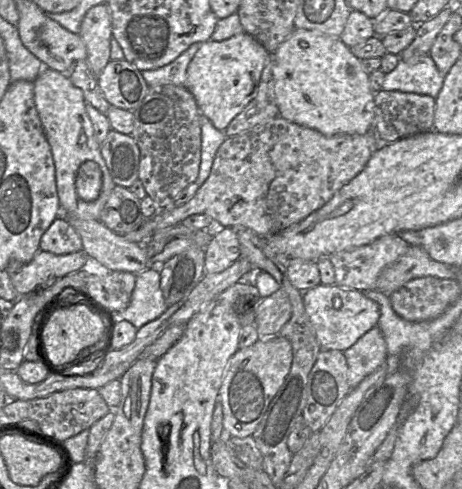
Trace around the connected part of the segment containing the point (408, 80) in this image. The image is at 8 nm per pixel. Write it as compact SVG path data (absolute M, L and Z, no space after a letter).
M428 54L415 64L400 60L396 68L385 75L381 89L427 95L436 99L444 79L445 76L439 72Z

